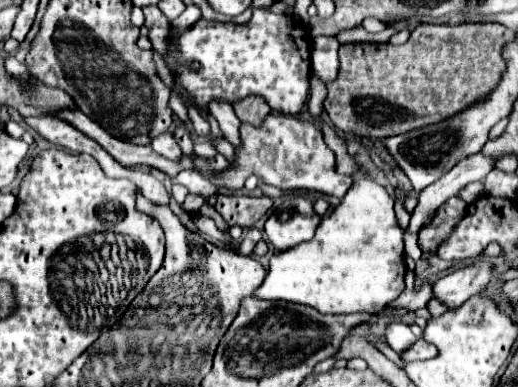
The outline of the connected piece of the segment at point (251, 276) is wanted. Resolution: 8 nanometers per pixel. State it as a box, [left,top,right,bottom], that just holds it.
[136,189,266,331]

